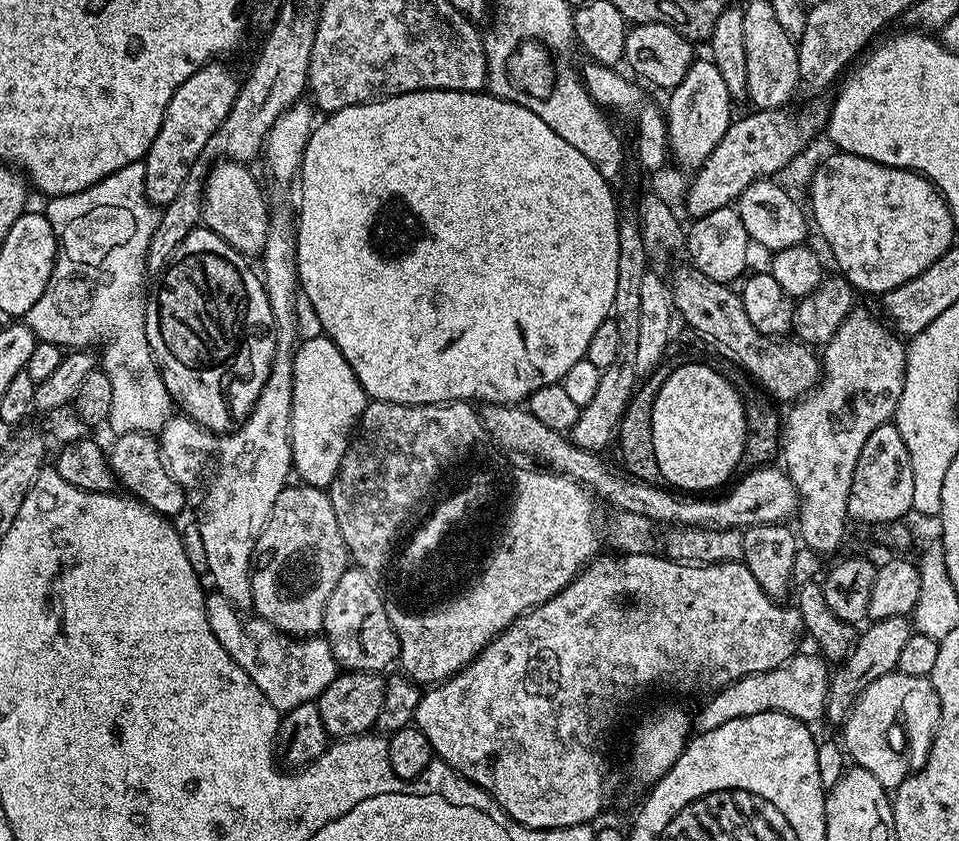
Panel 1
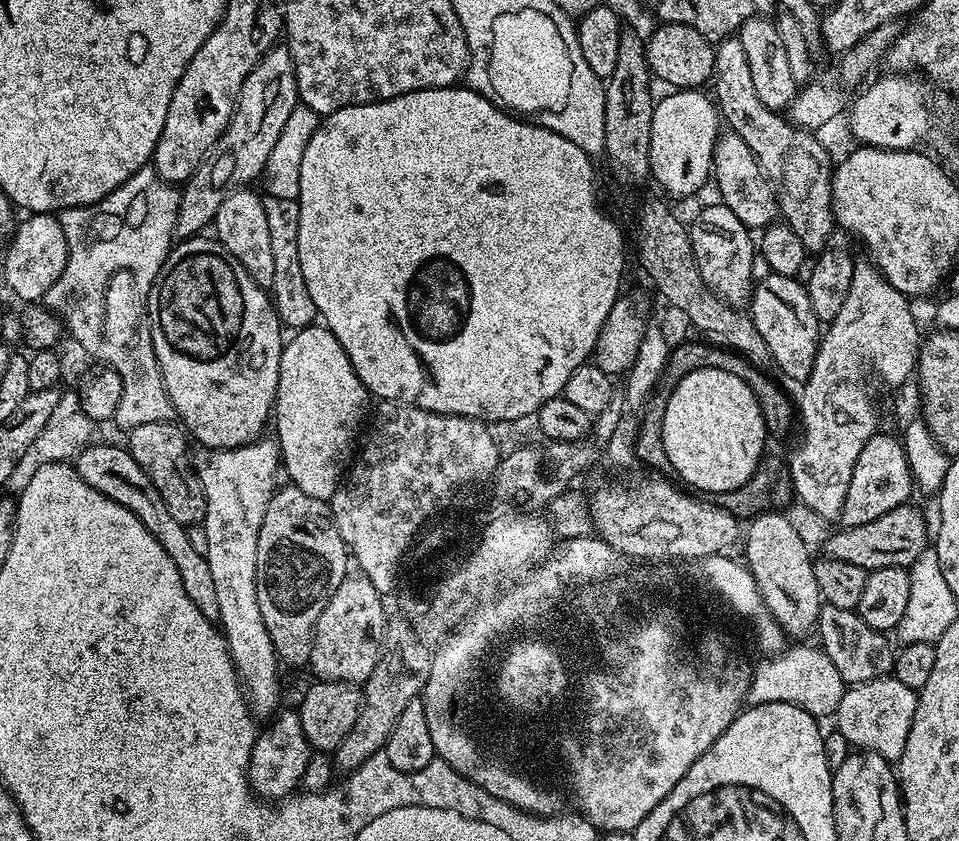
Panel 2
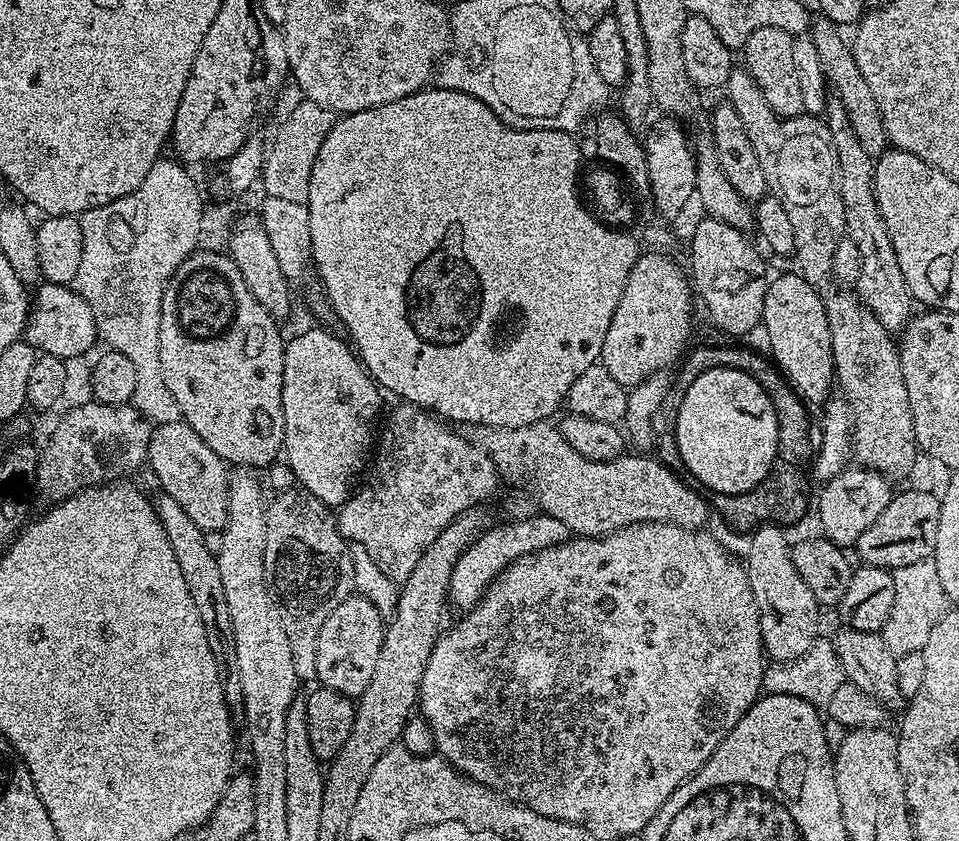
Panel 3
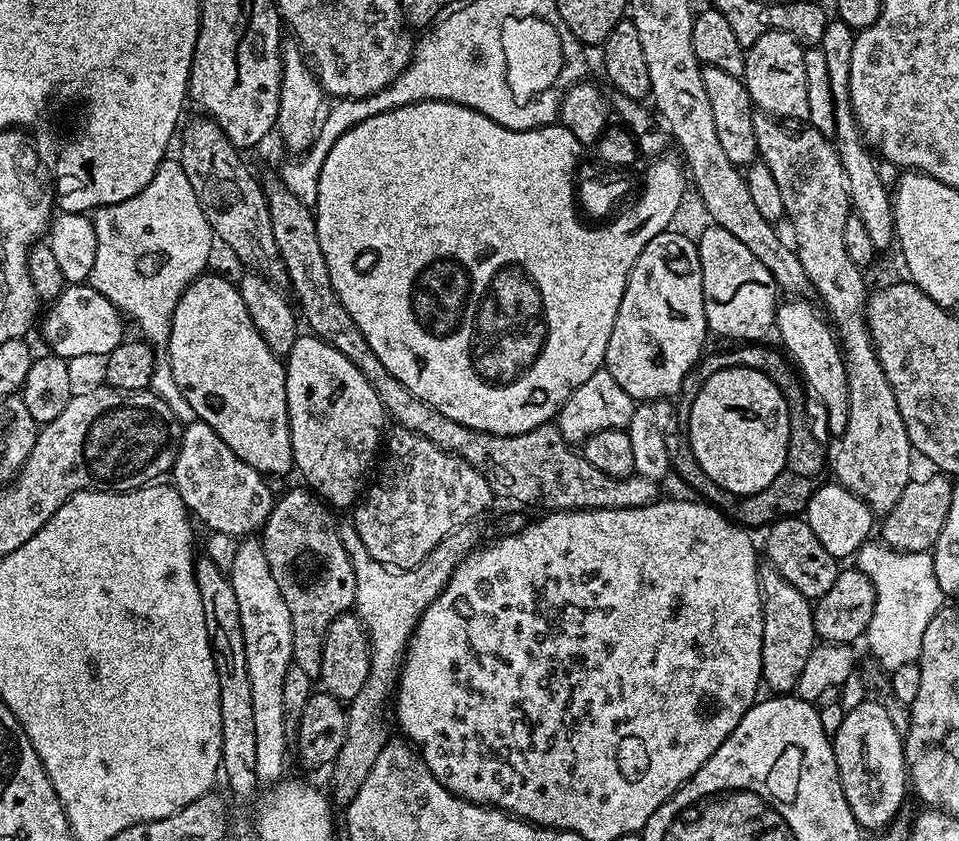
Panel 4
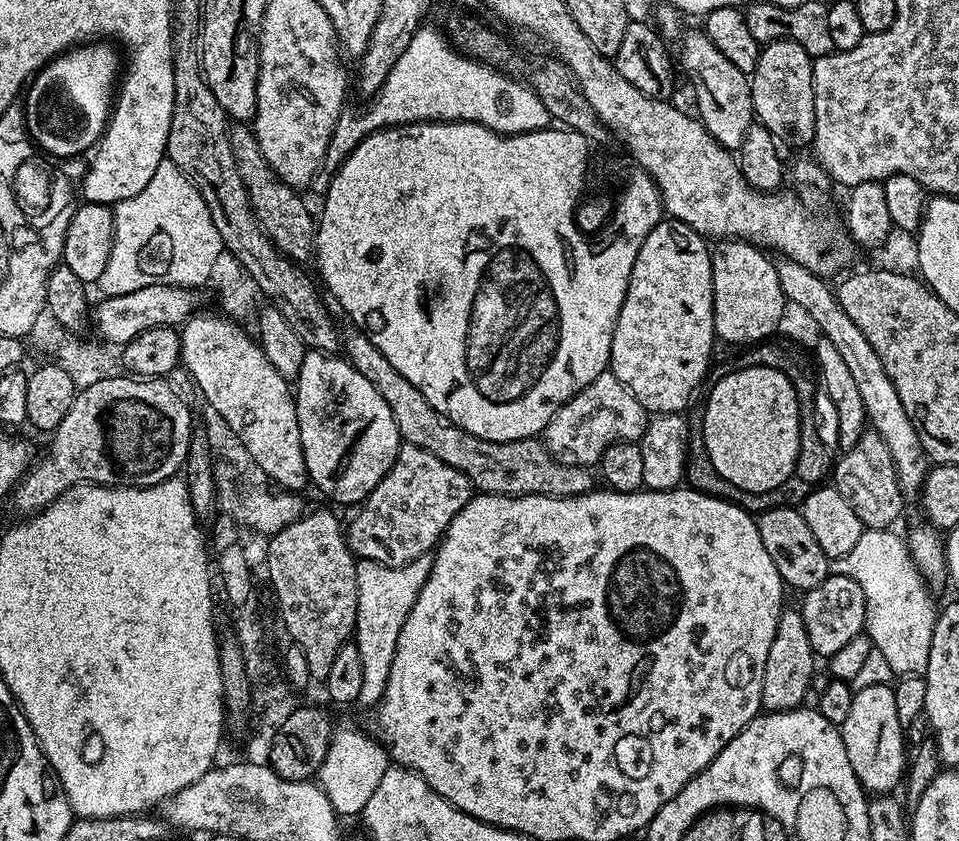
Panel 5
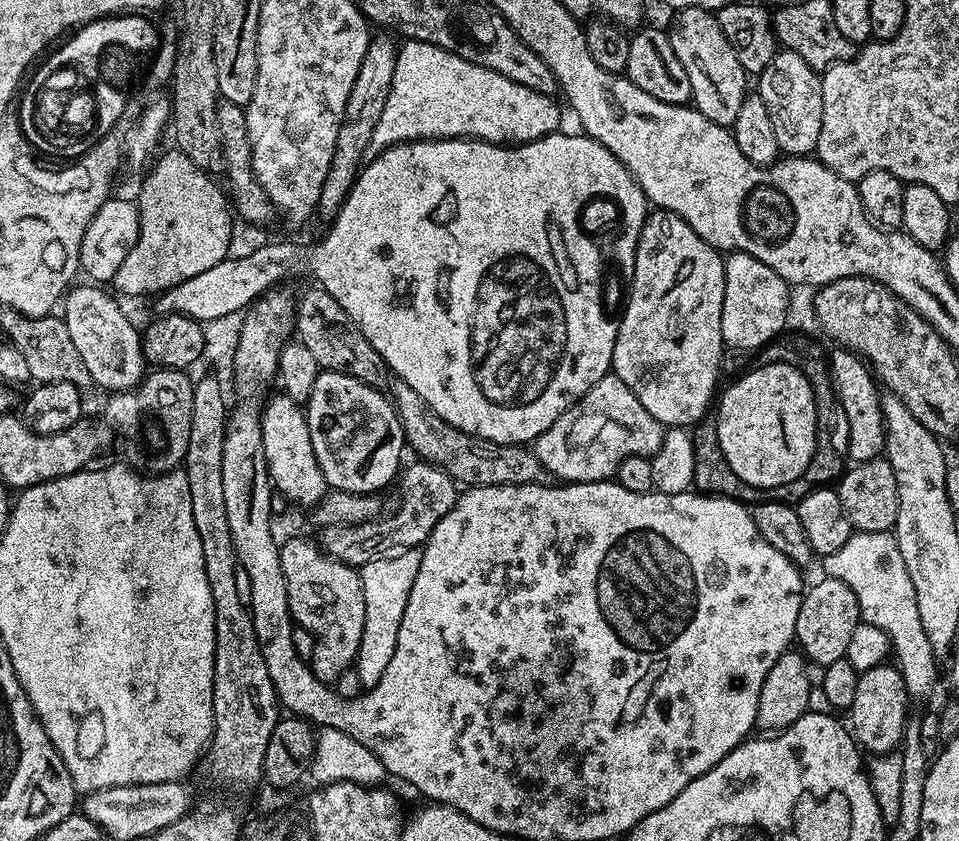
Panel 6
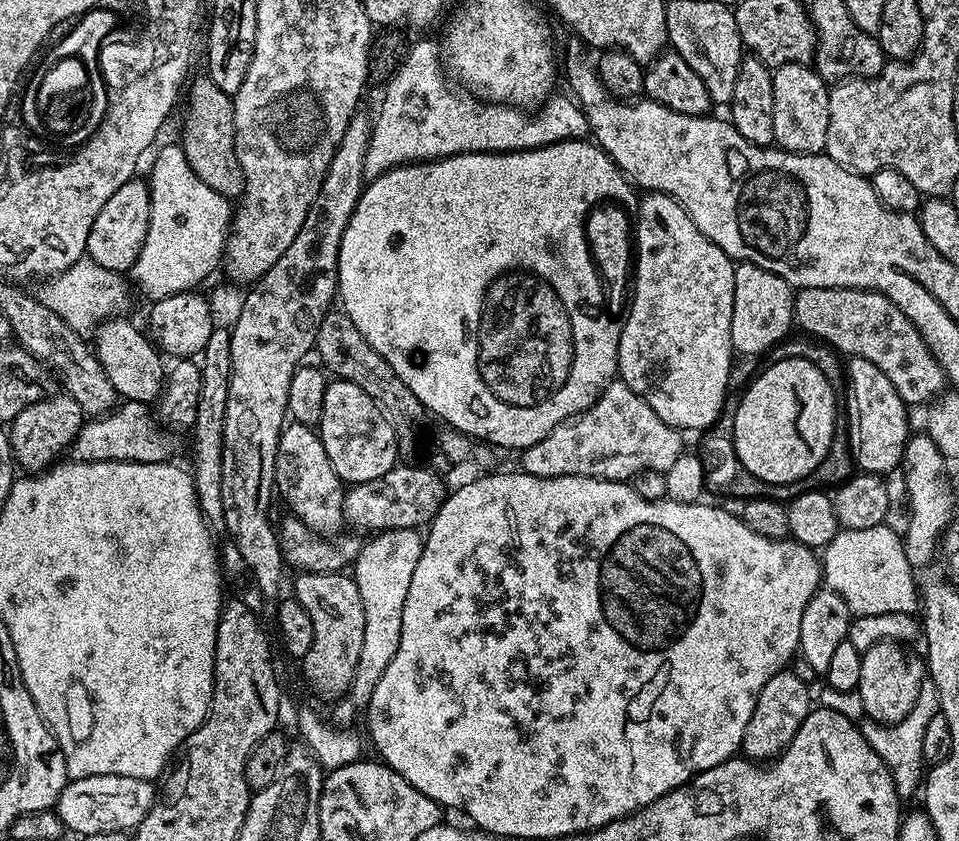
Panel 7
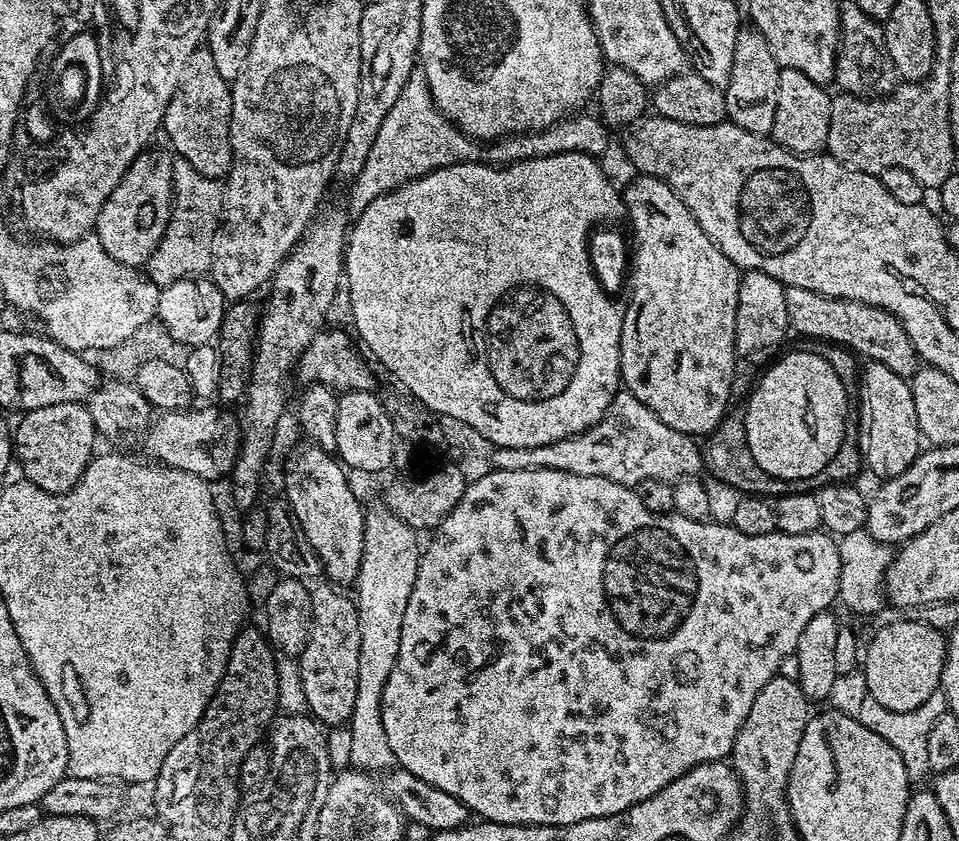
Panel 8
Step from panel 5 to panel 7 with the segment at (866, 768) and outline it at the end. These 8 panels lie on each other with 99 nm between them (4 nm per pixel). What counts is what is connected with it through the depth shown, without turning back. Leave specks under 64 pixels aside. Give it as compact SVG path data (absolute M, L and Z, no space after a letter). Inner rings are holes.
M883 640L878 646L872 646L862 654L862 678L858 689L860 704L864 707L863 715L869 720L878 721L883 724L896 724L902 718L914 710L914 702L918 702L918 690L922 690L922 682L926 678L926 664L919 655L911 656L903 643Z

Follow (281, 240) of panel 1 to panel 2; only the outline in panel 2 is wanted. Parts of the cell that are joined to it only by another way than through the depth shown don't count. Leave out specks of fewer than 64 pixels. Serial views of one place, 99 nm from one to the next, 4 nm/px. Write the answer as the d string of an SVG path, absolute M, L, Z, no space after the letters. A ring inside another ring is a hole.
M261 438L253 444L241 448L217 448L203 453L205 456L195 457L194 467L196 476L206 498L206 510L202 527L206 530L206 542L210 546L208 551L208 565L210 575L214 577L214 590L218 597L219 627L224 634L224 641L232 655L244 689L248 707L257 717L271 717L281 707L280 704L280 668L282 661L274 650L274 642L270 642L270 630L266 630L266 622L262 622L262 610L258 606L258 534L262 530L262 518L266 518L266 506L270 506L270 498L276 491L274 484L275 471L282 461L280 445L272 438Z

